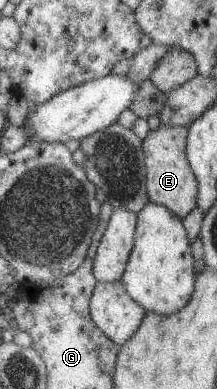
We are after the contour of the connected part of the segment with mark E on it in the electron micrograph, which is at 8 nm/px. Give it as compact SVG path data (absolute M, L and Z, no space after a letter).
M159 125L142 140L142 153L146 172L146 193L152 203L168 208L182 219L196 206L197 181L185 154L187 128L181 125Z

